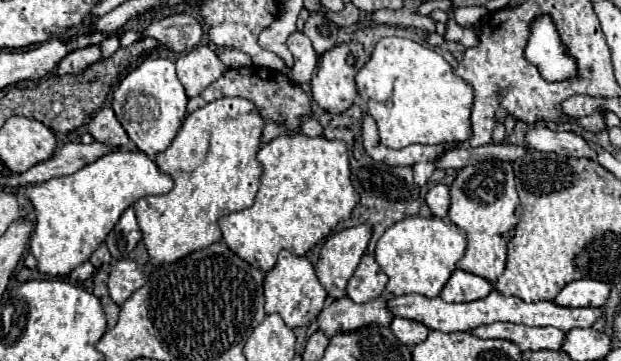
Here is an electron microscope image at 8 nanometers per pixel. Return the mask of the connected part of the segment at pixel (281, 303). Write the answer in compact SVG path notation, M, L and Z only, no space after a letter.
M289 251L279 253L277 265L265 275L263 287L265 287L265 311L279 313L291 329L309 325L311 321L315 321L323 309L325 299L327 299L327 291L319 283L311 261L307 257L297 257Z

